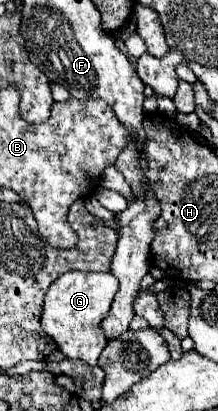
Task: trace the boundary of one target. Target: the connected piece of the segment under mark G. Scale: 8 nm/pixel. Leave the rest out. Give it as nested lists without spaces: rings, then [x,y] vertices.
[[[67,271],[49,287],[41,313],[41,329],[57,343],[59,351],[63,351],[65,357],[81,359],[89,365],[97,365],[99,355],[107,345],[107,339],[99,329],[99,323],[107,317],[117,287],[119,283],[109,271],[105,273]]]

